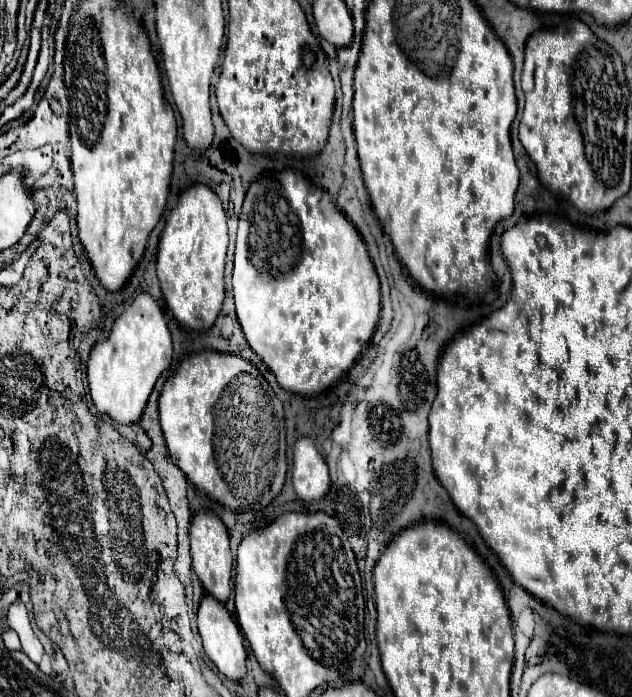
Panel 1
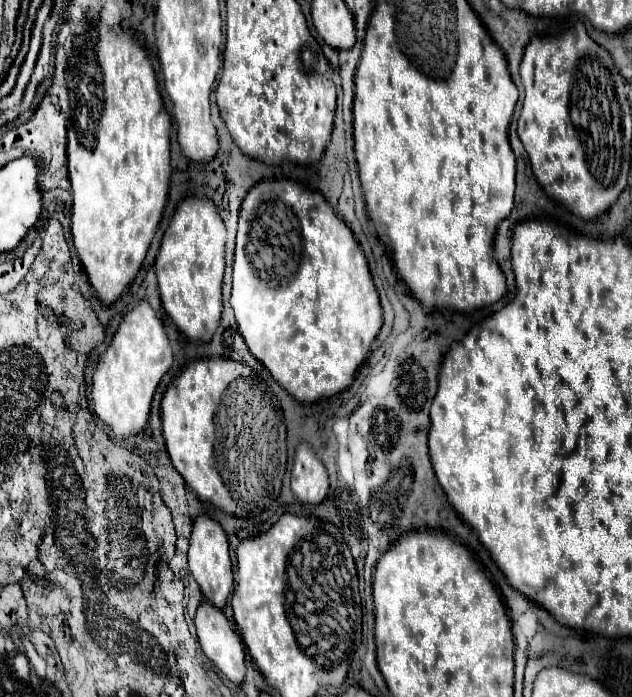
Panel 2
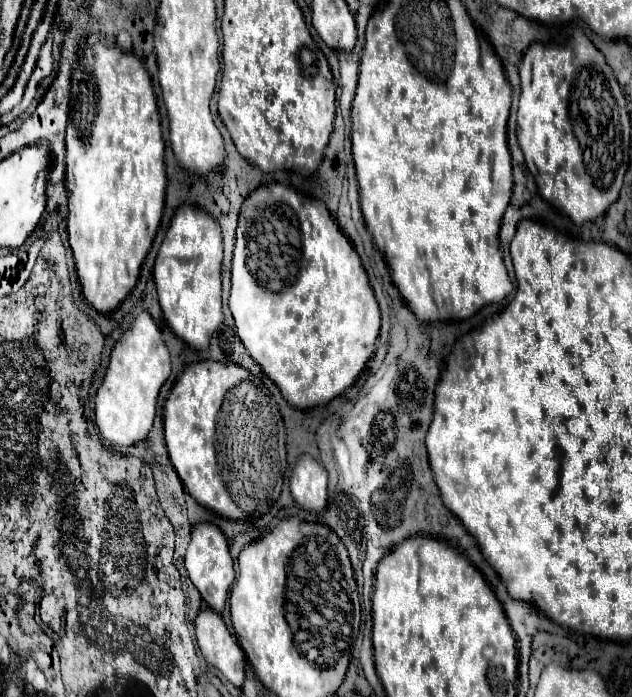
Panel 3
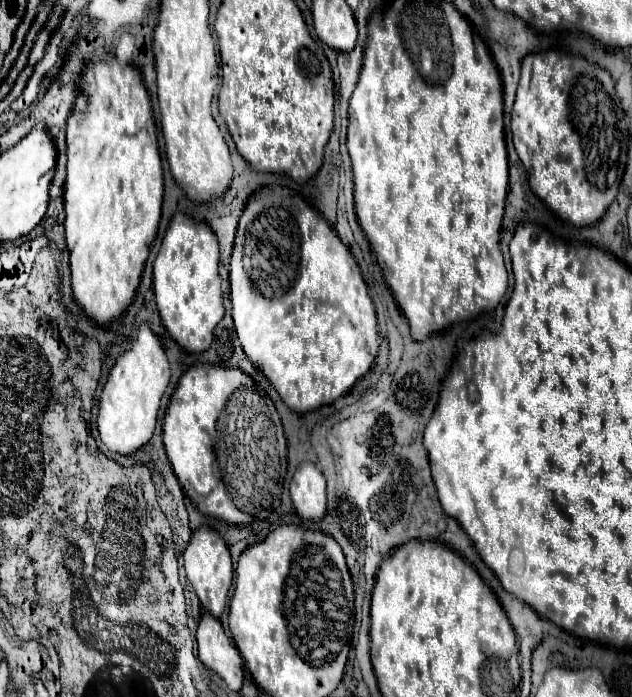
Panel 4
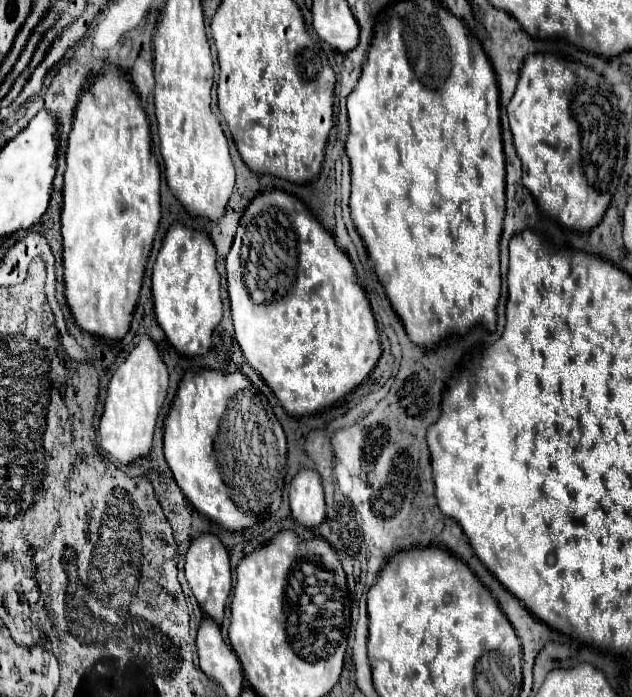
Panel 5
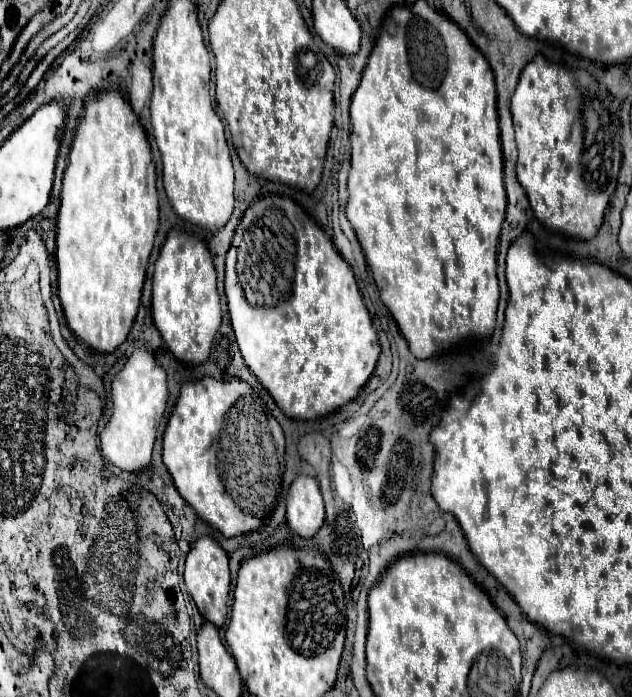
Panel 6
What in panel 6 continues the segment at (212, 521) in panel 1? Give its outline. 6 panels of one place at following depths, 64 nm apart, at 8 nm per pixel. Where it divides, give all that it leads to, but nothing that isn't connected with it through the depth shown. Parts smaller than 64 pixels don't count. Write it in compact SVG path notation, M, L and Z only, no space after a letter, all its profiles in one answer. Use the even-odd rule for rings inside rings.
M204 536L200 538L194 548L186 556L186 568L184 568L184 584L192 600L196 602L200 614L212 622L214 626L222 626L228 614L228 592L230 592L230 570L228 570L228 554L220 548L220 544Z

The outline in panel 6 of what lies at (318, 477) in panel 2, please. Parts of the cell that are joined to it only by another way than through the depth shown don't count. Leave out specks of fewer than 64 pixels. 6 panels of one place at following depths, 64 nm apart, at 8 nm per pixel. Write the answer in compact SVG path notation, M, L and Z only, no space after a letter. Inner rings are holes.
M298 476L286 498L286 522L300 538L312 538L324 522L324 502L312 476Z

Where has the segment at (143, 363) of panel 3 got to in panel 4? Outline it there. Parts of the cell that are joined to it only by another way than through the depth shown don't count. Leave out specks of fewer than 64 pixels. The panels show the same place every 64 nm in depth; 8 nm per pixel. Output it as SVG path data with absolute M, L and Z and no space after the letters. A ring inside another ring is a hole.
M148 324L140 326L138 338L118 358L106 380L98 404L98 432L102 444L116 454L134 454L152 438L160 400L170 380L170 364L158 336Z

